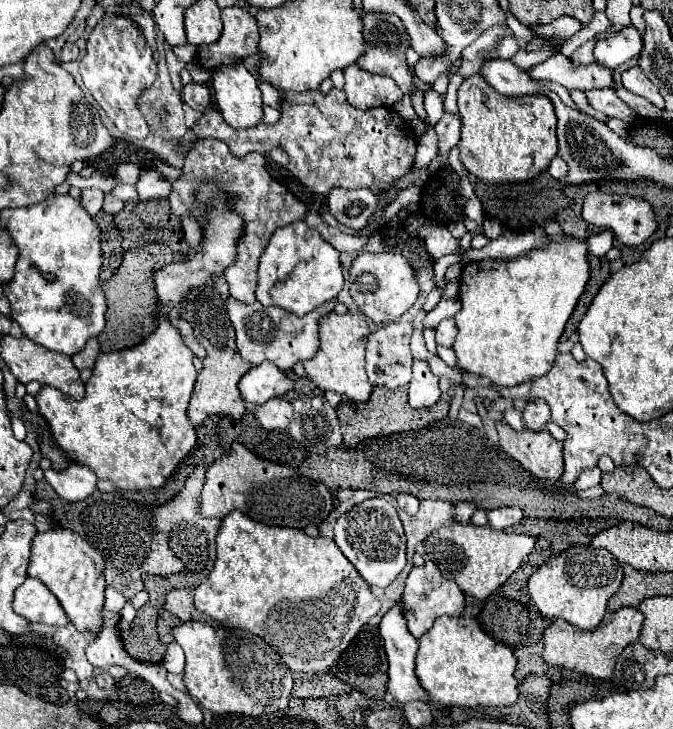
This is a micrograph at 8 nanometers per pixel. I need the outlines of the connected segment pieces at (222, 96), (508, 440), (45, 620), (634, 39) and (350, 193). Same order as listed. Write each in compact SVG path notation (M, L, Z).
M242 62L216 70L212 74L212 86L216 90L218 108L232 128L252 128L262 122L262 92L258 80Z
M498 422L498 436L502 450L520 462L524 470L540 480L558 480L564 472L562 444L556 442L550 432L532 432L512 430L506 422Z
M26 578L14 592L14 612L30 622L50 626L64 626L68 622L58 598L36 578Z
M626 26L622 32L610 36L608 40L600 40L594 46L594 60L600 66L608 66L608 70L616 70L626 60L638 56L642 50L642 38L634 26Z
M332 188L328 194L328 210L336 216L338 222L362 230L376 212L376 206L380 206L380 194L382 190L372 194L372 190L344 190L344 188Z

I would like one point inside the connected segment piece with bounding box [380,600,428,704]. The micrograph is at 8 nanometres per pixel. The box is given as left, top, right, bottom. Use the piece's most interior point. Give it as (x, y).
(400, 645)

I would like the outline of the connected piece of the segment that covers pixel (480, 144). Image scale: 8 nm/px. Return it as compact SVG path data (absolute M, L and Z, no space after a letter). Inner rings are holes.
M476 74L458 88L458 108L462 116L460 160L472 176L486 184L528 182L548 170L548 162L558 154L556 114L546 96L506 98Z

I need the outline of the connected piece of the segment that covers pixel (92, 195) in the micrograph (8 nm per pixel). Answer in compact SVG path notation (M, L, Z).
M82 190L80 194L80 204L88 210L90 216L96 216L102 210L102 190Z

